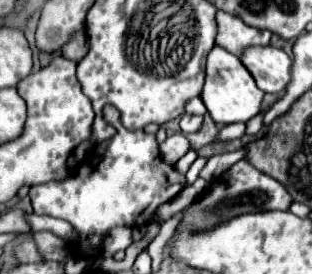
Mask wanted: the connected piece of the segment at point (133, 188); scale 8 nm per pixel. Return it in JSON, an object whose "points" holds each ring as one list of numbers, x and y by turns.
{"points":[[111,105,104,107,103,115,116,128,117,135,99,143,77,167,71,179,63,183,33,185,29,191,35,215,59,217,77,229,79,239,73,243,73,249,81,257,99,255,101,235,115,225,147,225,155,209,177,197,185,187,185,175,173,169,173,165,161,161,155,135,127,131,121,124,119,111]]}

